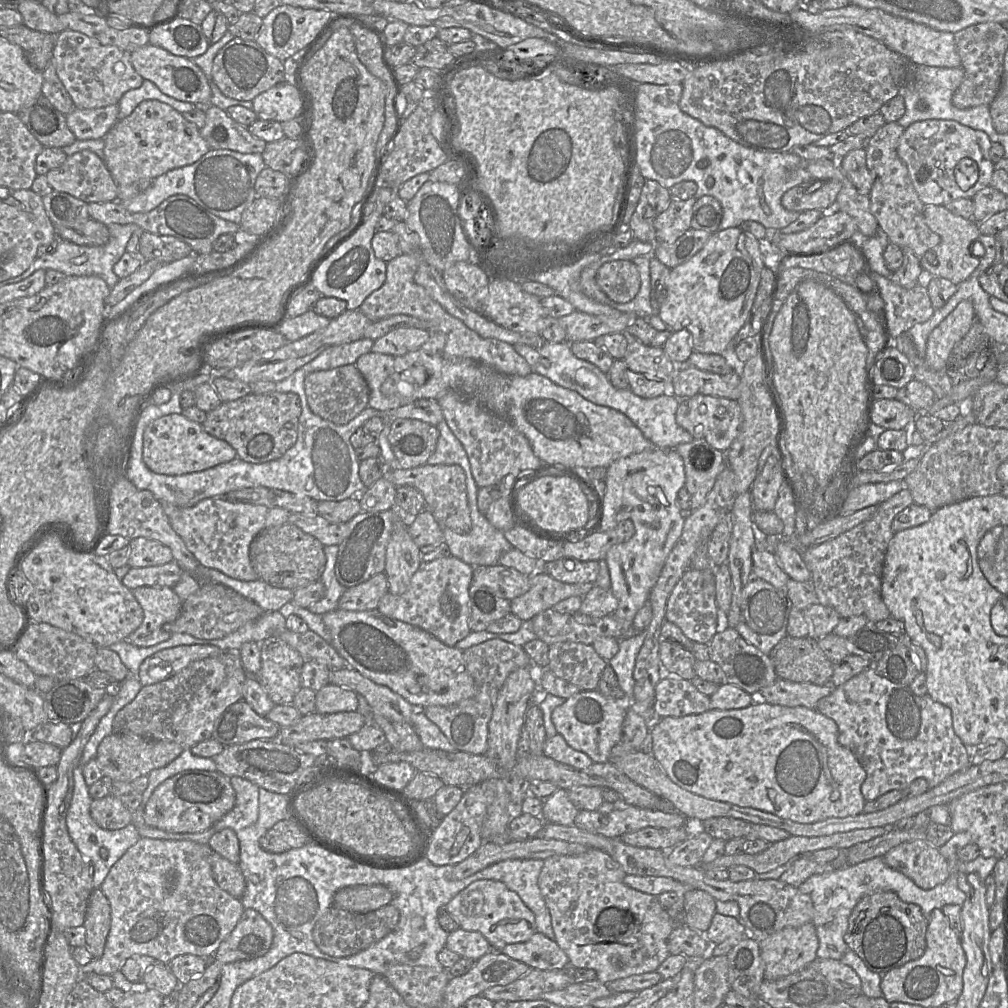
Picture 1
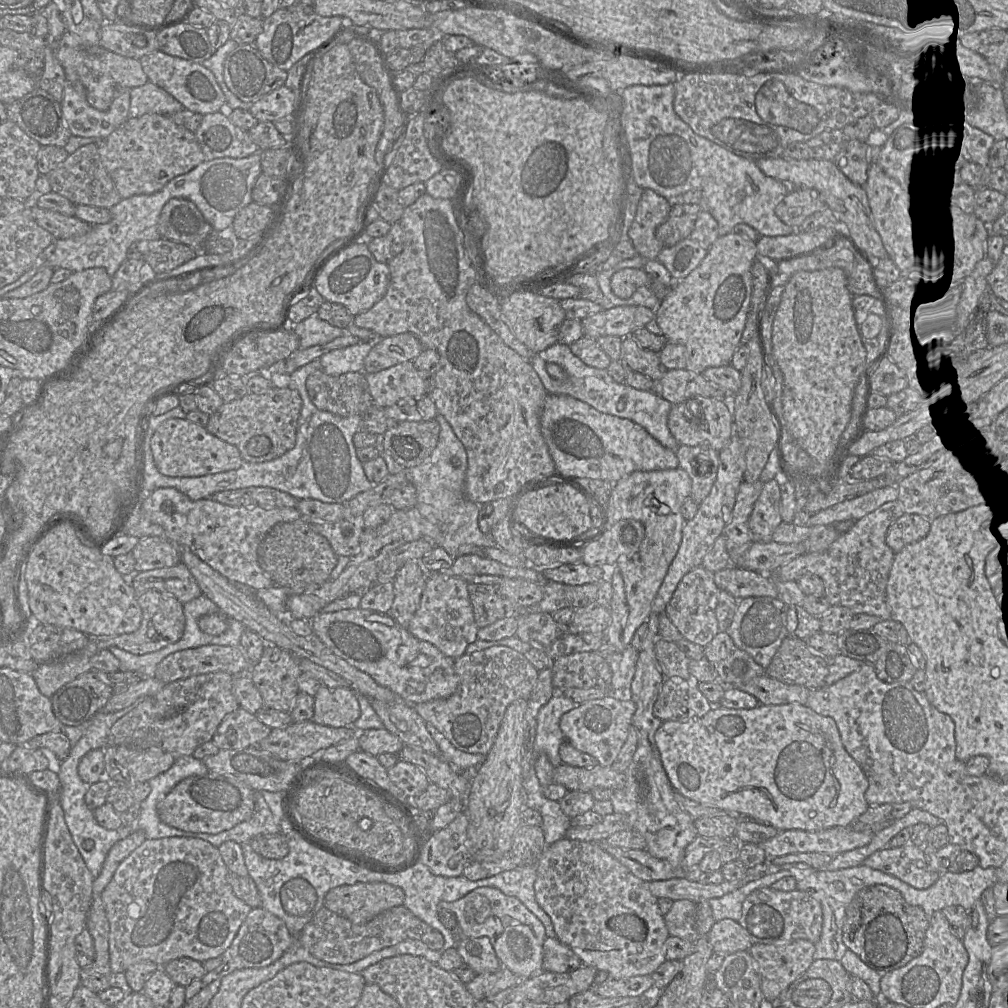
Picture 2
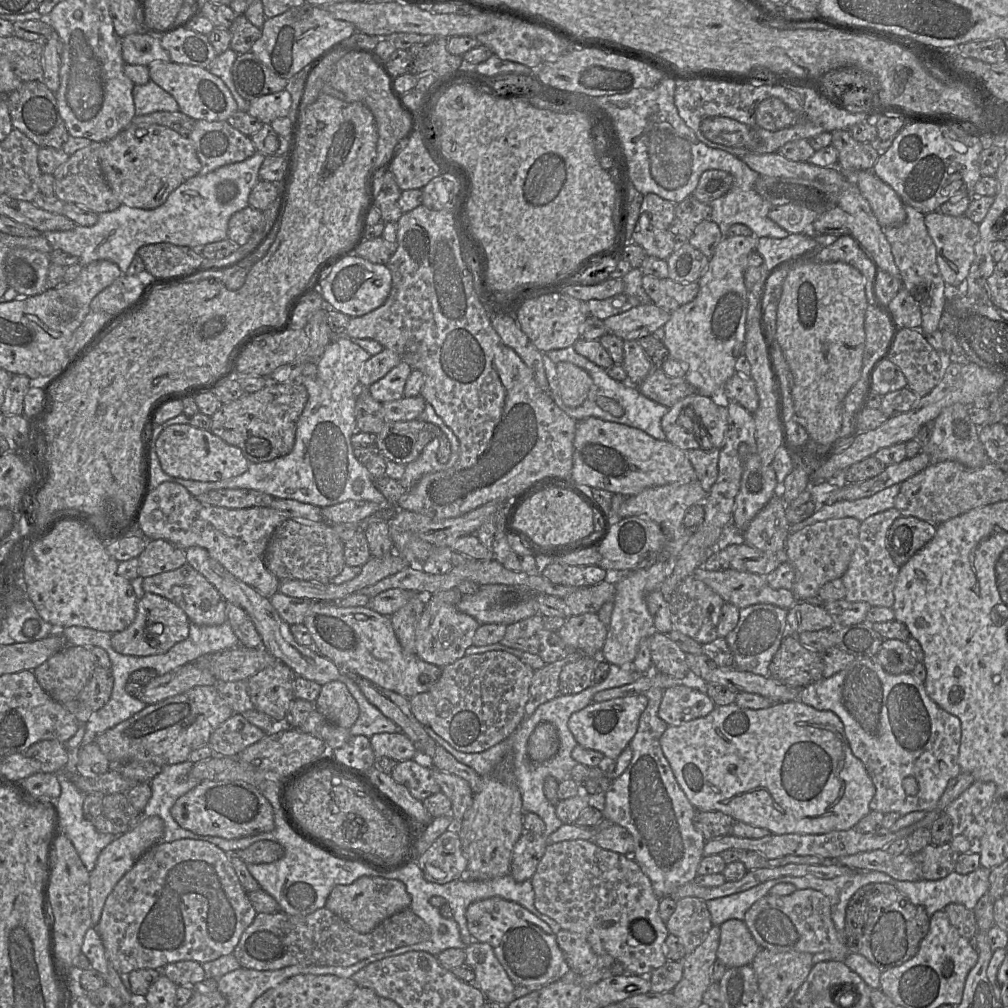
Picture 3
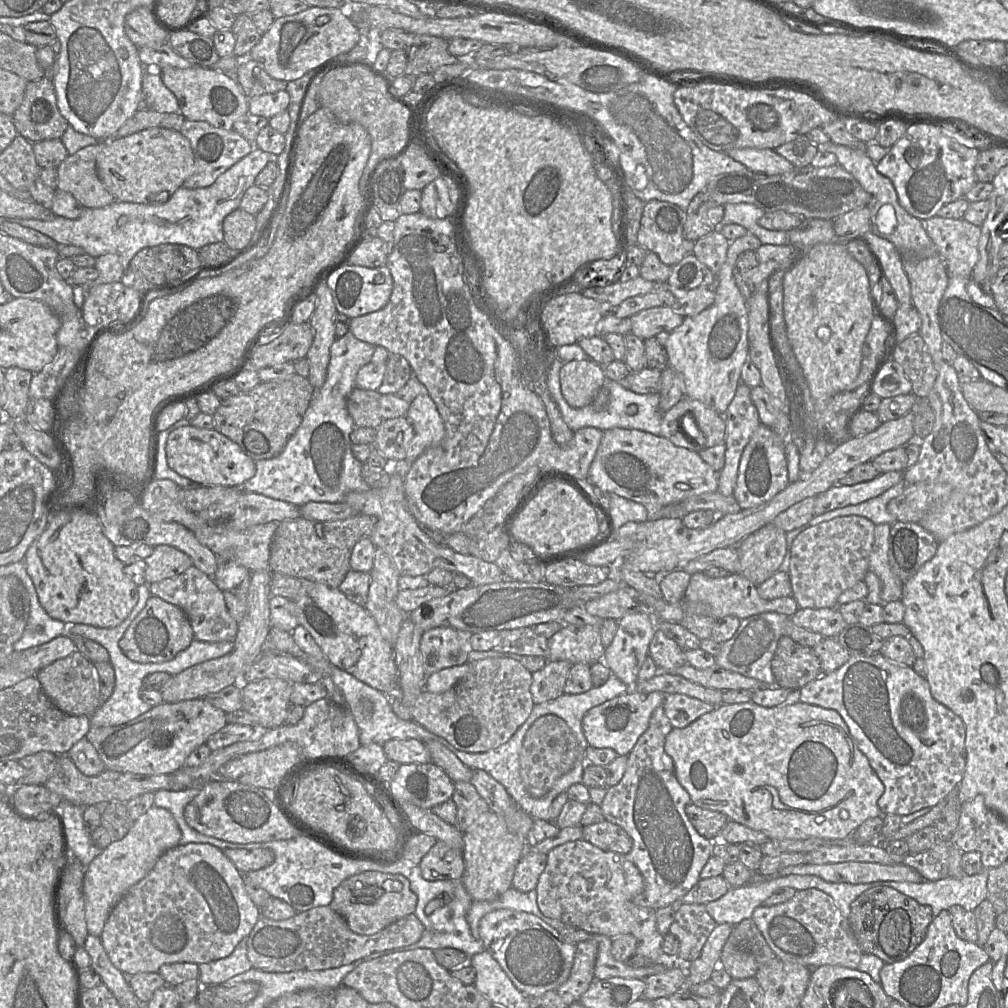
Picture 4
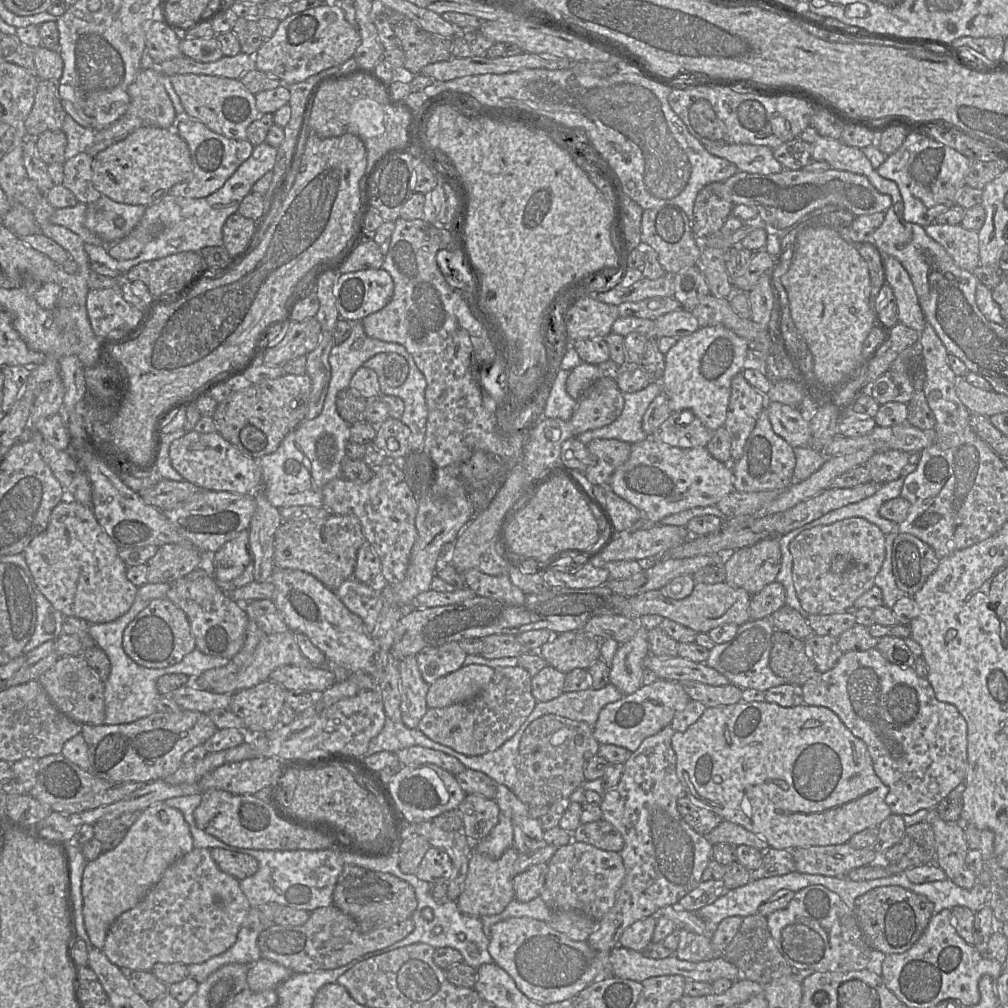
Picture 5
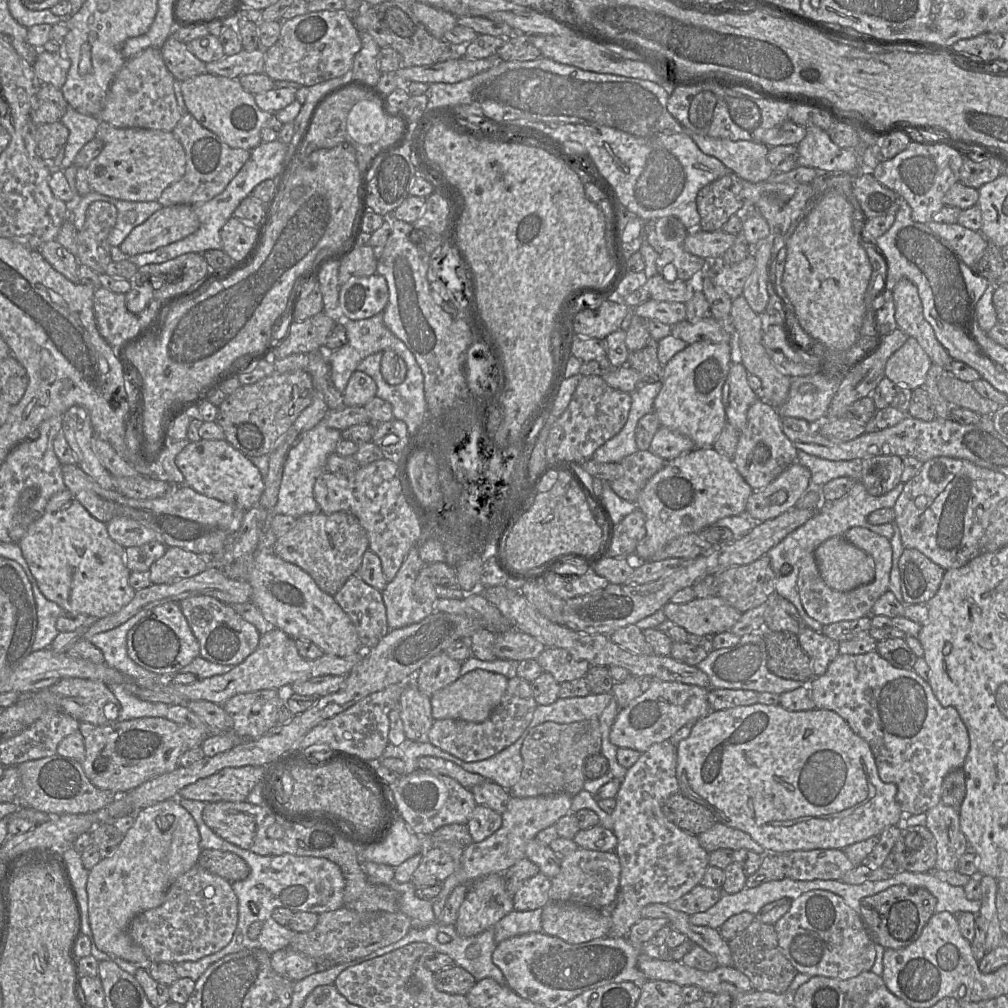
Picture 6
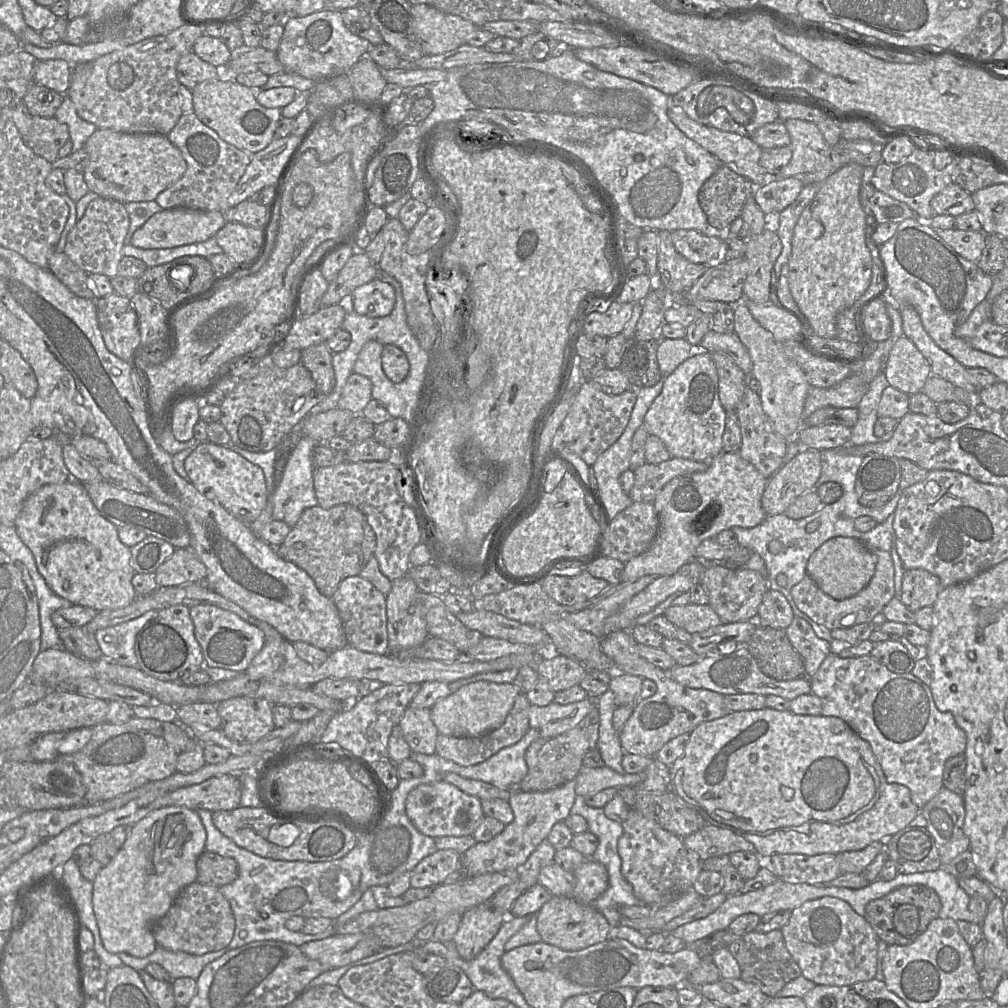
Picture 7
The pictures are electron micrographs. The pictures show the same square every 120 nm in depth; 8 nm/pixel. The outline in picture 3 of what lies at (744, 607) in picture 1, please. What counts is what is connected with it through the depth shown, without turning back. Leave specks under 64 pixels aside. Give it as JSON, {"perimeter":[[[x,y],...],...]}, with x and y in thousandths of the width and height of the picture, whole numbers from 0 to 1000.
{"perimeter":[[[749,599],[734,604],[730,622],[719,632],[728,652],[728,662],[740,667],[763,672],[763,660],[782,626],[782,604],[766,599]]]}

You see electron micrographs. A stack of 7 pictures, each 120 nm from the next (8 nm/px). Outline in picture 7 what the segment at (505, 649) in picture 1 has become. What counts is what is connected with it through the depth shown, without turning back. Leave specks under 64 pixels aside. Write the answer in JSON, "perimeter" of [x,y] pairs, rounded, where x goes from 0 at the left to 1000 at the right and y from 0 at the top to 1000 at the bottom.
{"perimeter":[[[516,688],[500,717],[493,722],[476,731],[448,731],[436,728],[433,733],[433,747],[440,753],[446,754],[457,760],[468,760],[475,758],[497,743],[513,737],[525,724],[525,703],[527,697],[521,688]]]}

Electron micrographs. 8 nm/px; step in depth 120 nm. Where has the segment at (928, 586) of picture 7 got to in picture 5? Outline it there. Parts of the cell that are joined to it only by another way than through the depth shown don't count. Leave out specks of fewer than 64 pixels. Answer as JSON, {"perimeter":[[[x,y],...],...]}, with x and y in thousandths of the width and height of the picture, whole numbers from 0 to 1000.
{"perimeter":[[[893,528],[885,543],[885,563],[890,582],[907,591],[928,567],[933,555],[909,532]]]}

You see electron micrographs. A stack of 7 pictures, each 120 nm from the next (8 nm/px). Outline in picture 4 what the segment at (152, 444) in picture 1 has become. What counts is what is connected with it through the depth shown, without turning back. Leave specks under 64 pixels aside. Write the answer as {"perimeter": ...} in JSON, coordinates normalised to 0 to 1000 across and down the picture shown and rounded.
{"perimeter":[[[189,422],[174,426],[168,431],[165,454],[167,462],[172,467],[198,481],[240,483],[254,469],[253,457],[233,438],[212,426],[195,425]]]}

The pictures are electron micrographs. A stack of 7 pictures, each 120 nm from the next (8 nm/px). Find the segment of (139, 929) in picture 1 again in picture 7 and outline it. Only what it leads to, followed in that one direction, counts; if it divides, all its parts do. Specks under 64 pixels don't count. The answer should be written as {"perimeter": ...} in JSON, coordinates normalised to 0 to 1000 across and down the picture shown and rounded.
{"perimeter":[[[193,874],[179,885],[167,905],[154,915],[151,925],[156,938],[174,944],[202,947],[228,937],[232,929],[233,915],[228,896],[217,880]]]}

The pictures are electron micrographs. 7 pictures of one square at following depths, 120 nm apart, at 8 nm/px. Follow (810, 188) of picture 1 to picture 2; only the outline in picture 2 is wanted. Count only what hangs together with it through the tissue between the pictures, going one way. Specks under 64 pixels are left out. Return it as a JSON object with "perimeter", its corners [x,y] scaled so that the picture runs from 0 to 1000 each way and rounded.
{"perimeter":[[[792,187],[770,204],[769,212],[777,221],[792,226],[802,214],[819,205],[810,188]]]}

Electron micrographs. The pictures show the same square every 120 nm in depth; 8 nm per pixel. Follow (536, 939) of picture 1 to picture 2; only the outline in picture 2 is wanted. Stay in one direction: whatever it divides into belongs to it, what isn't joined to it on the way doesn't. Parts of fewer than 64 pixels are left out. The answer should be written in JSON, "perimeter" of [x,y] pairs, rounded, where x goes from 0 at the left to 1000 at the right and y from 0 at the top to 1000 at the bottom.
{"perimeter":[[[543,930],[539,936],[539,963],[563,964],[578,958],[575,949],[552,930]]]}

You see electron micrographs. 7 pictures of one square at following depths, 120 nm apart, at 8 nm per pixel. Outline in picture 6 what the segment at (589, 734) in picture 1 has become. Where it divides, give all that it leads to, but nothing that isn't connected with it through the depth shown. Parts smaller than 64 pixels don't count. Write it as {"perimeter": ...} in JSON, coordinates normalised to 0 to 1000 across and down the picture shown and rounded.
{"perimeter":[[[648,673],[644,684],[615,703],[605,725],[605,735],[613,742],[638,747],[651,737],[664,734],[683,716],[690,716],[704,705],[702,684],[675,677]]]}

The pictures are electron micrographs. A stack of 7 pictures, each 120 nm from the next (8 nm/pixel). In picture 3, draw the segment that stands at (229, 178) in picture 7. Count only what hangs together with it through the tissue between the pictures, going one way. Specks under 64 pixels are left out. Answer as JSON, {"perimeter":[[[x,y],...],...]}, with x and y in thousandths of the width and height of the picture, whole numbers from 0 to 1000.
{"perimeter":[[[195,119],[187,137],[199,162],[198,173],[242,160],[255,150],[249,137],[233,128],[226,120]]]}

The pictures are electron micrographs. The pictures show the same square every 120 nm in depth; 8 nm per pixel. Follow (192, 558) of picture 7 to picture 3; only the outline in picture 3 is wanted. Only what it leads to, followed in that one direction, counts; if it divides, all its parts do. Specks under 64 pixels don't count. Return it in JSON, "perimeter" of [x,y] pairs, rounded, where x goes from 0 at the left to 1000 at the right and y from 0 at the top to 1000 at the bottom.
{"perimeter":[[[161,535],[147,536],[144,545],[136,553],[138,557],[137,570],[141,573],[175,565],[186,559],[184,545],[180,545]]]}

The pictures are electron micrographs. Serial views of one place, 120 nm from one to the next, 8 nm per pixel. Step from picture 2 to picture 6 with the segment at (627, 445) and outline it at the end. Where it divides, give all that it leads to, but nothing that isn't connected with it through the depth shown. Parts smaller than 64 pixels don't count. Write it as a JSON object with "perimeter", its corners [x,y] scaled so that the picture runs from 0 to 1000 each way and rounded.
{"perimeter":[[[706,443],[688,444],[661,459],[649,470],[635,488],[631,501],[641,514],[641,531],[633,539],[630,547],[635,558],[648,557],[648,551],[663,538],[674,532],[690,529],[707,521],[713,515],[739,509],[742,494],[748,486],[733,469],[726,455],[714,451]]]}

